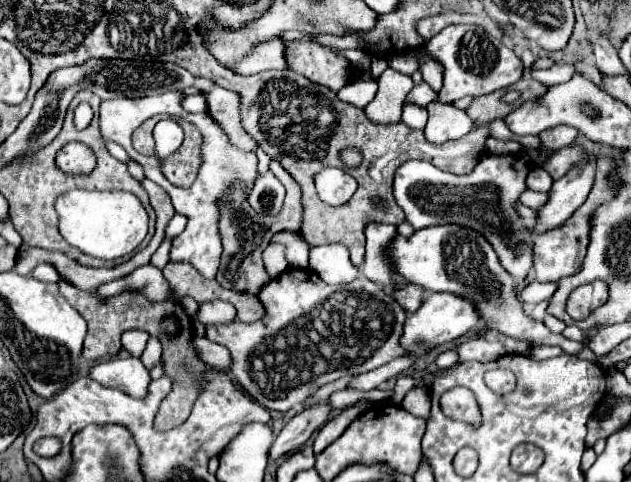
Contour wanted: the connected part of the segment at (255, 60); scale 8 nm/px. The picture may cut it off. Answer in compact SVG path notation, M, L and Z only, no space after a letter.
M276 39L272 43L264 43L252 51L240 65L236 65L236 73L260 73L266 69L286 69L288 61L282 55L282 43Z

